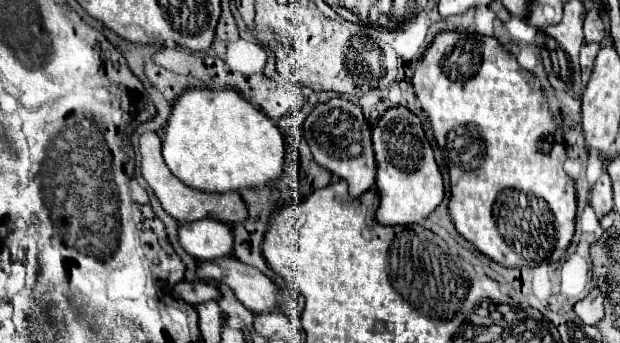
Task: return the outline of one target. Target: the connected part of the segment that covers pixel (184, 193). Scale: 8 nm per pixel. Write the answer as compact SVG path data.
M147 132L141 136L139 140L139 148L141 148L141 172L143 178L147 180L149 188L155 192L157 200L161 202L163 210L167 214L171 214L177 222L193 222L199 218L215 218L219 222L225 224L237 224L243 222L249 214L247 214L247 206L243 202L243 198L239 196L239 192L199 192L199 190L191 190L189 186L183 186L183 182L179 182L165 166L163 156L161 156L161 140L157 134Z

